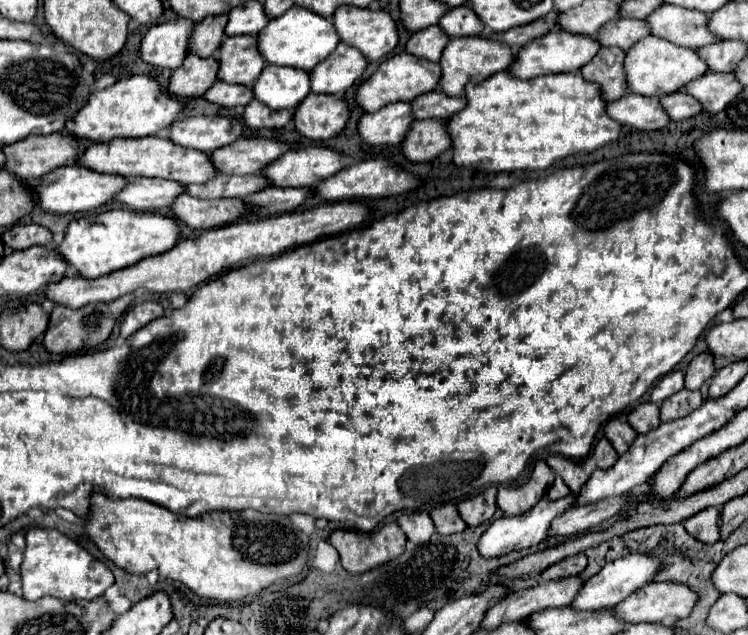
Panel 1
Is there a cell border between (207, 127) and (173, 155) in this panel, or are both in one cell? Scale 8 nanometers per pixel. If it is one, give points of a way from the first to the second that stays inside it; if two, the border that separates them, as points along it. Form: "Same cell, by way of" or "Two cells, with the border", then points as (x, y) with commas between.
Two cells, with the border (167, 135), (175, 145), (180, 145), (184, 148), (193, 148), (194, 150), (199, 150), (200, 152), (209, 153)

